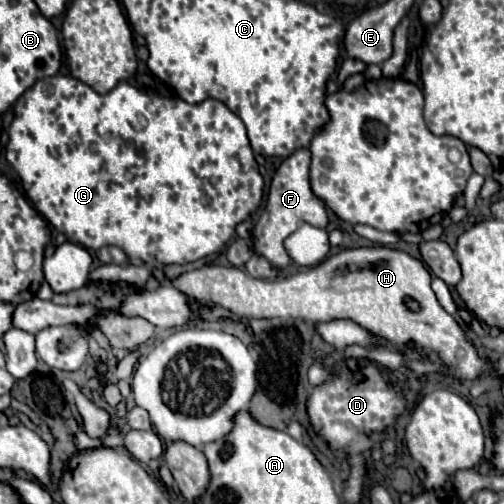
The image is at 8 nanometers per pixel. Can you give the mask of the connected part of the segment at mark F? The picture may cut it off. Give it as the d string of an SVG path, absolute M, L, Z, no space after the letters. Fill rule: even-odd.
M301 148L297 152L293 152L287 160L283 160L283 164L279 166L279 170L275 172L271 186L269 186L269 196L267 196L267 204L252 230L253 248L257 254L265 256L275 268L287 268L289 264L293 264L291 256L285 250L285 238L289 234L293 234L301 222L307 224L315 224L325 228L327 226L327 210L325 210L325 202L321 198L317 198L311 190L311 182L309 182L309 162L311 162L311 152L307 148Z

